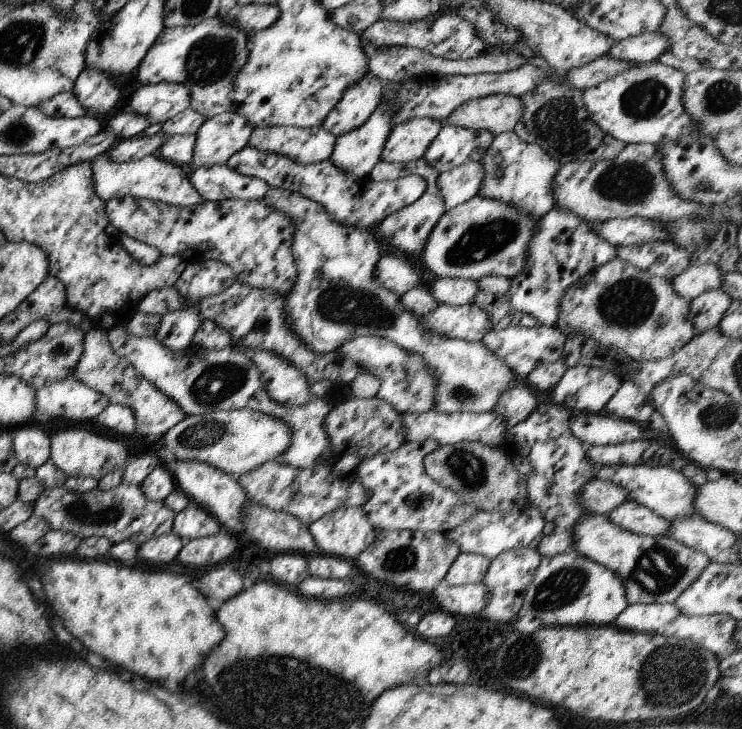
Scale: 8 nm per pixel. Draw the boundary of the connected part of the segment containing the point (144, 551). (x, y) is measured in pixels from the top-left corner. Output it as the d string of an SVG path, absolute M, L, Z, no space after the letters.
M172 532L163 536L156 536L138 546L138 561L169 564L177 556L184 543L182 538L175 536Z

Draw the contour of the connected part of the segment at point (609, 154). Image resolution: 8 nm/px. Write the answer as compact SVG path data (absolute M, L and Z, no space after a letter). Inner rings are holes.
M543 80L537 88L519 96L519 100L523 102L523 112L512 131L521 142L539 146L561 165L615 158L626 144L597 128L583 106L581 94L582 90L567 84L555 84L551 80Z

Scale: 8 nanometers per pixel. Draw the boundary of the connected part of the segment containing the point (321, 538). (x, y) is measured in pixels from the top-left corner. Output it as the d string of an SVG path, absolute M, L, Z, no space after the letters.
M339 507L307 527L318 552L352 561L373 542L377 533L361 507Z

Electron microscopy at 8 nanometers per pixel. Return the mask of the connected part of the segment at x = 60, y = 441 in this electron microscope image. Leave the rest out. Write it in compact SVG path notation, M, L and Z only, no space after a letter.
M80 427L63 428L49 437L49 461L67 477L93 478L98 481L113 470L122 470L127 450L116 436L101 436Z

